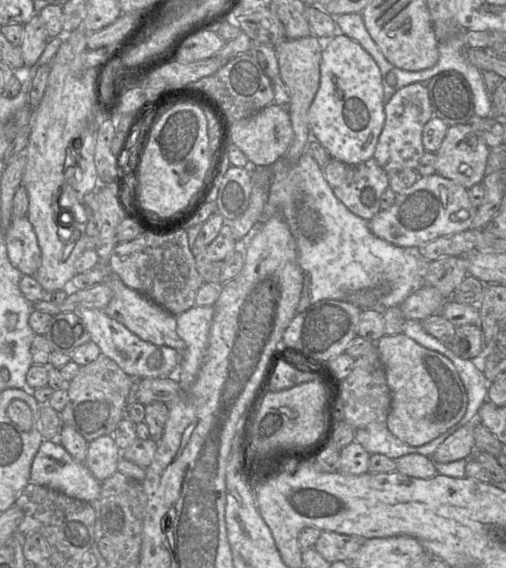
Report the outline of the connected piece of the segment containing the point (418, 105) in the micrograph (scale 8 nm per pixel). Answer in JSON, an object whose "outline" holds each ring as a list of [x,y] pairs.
{"outline":[[[416,82],[399,89],[385,104],[384,111],[385,122],[373,158],[386,173],[402,169],[415,170],[425,152],[422,144],[423,128],[433,117],[426,85]]]}

